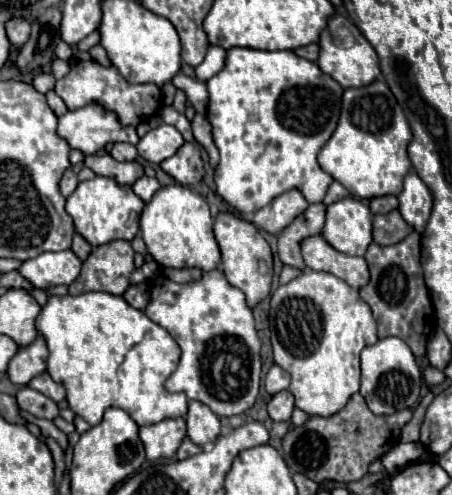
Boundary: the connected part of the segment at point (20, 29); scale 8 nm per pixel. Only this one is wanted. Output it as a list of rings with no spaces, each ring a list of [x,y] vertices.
[[[13,18],[13,20],[5,22],[5,28],[7,28],[7,36],[9,36],[11,44],[17,48],[21,48],[21,44],[25,44],[25,40],[29,40],[29,36],[31,36],[31,26],[23,18]]]

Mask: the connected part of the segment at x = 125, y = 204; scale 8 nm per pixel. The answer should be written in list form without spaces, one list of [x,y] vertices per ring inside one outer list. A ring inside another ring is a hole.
[[[95,176],[93,180],[81,182],[77,190],[67,198],[65,210],[73,218],[75,230],[91,244],[101,246],[111,240],[133,240],[139,230],[139,214],[143,210],[143,200],[133,194],[131,186],[121,186],[113,178]],[[133,212],[133,218],[131,218]]]

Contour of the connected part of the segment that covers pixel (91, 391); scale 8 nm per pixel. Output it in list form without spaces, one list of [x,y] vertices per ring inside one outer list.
[[[85,292],[79,296],[49,294],[47,304],[37,316],[37,332],[43,336],[49,348],[49,376],[65,386],[69,408],[91,426],[99,424],[103,420],[103,412],[111,406],[125,410],[139,426],[155,424],[163,418],[185,416],[187,396],[183,392],[171,394],[165,390],[165,380],[179,364],[181,350],[177,342],[165,328],[149,320],[145,312],[131,308],[123,296],[113,296],[107,292]]]

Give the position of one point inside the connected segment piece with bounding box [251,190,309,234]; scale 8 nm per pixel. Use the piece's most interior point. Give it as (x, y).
(275, 217)

